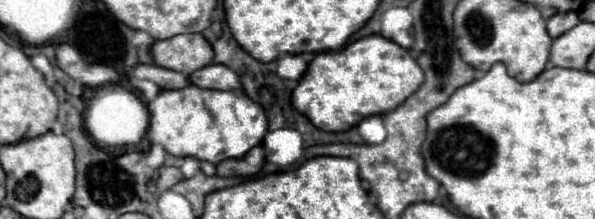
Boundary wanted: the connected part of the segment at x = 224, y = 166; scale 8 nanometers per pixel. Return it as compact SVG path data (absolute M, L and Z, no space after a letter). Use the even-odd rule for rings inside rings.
M257 146L249 150L249 156L241 160L223 160L217 164L217 176L253 176L265 164L265 148Z

